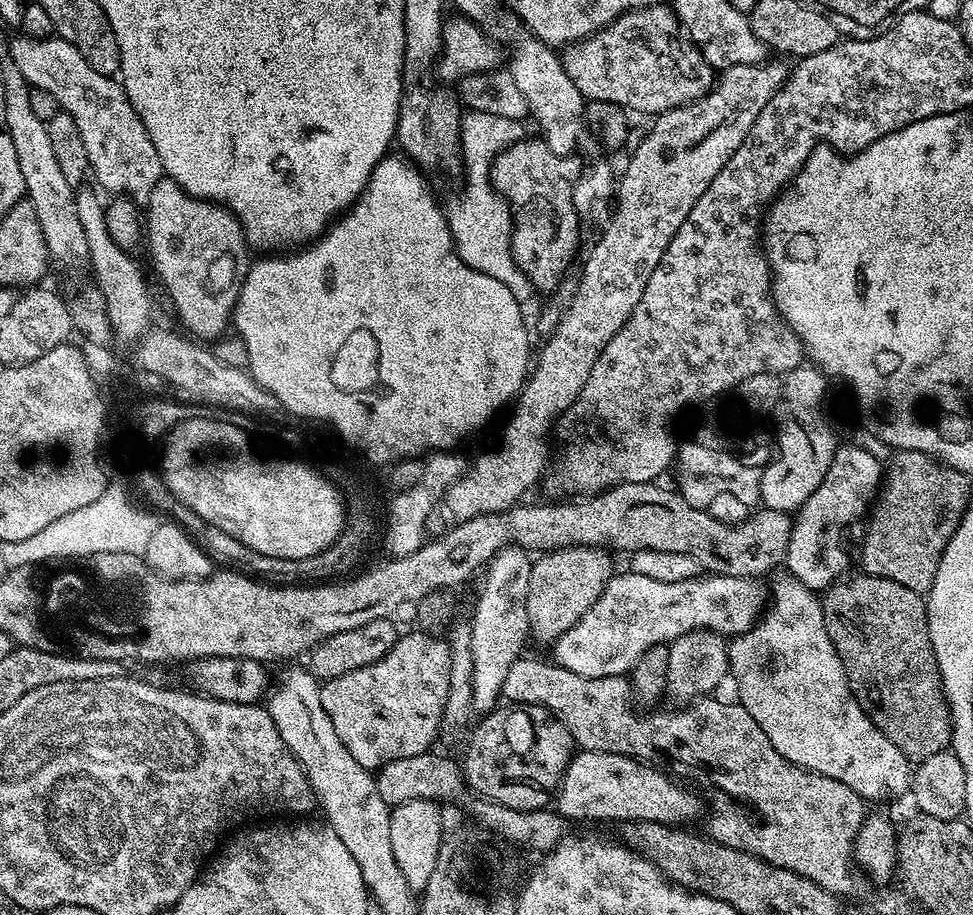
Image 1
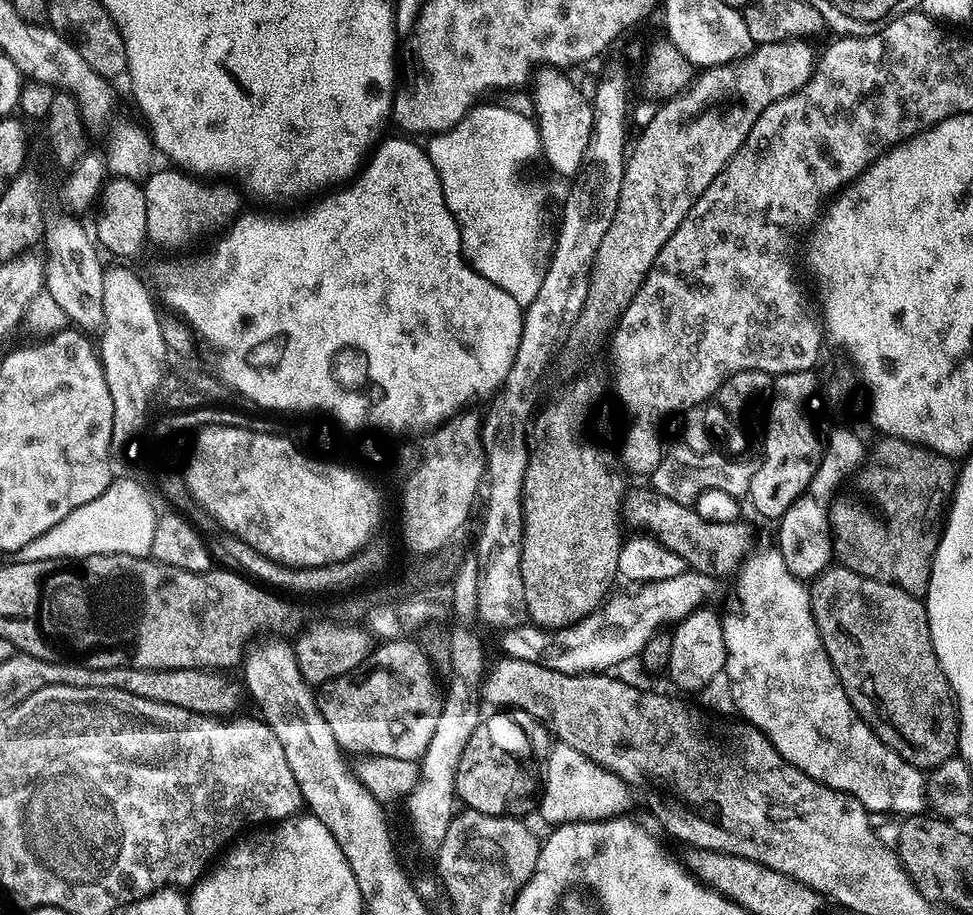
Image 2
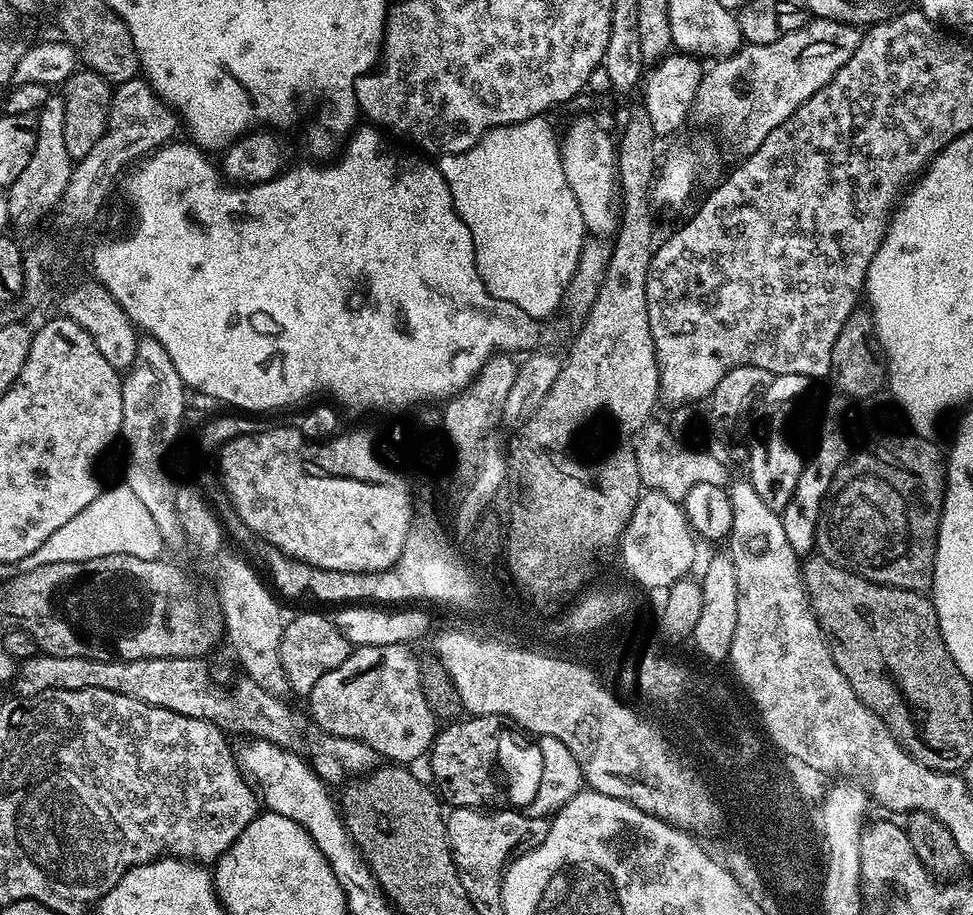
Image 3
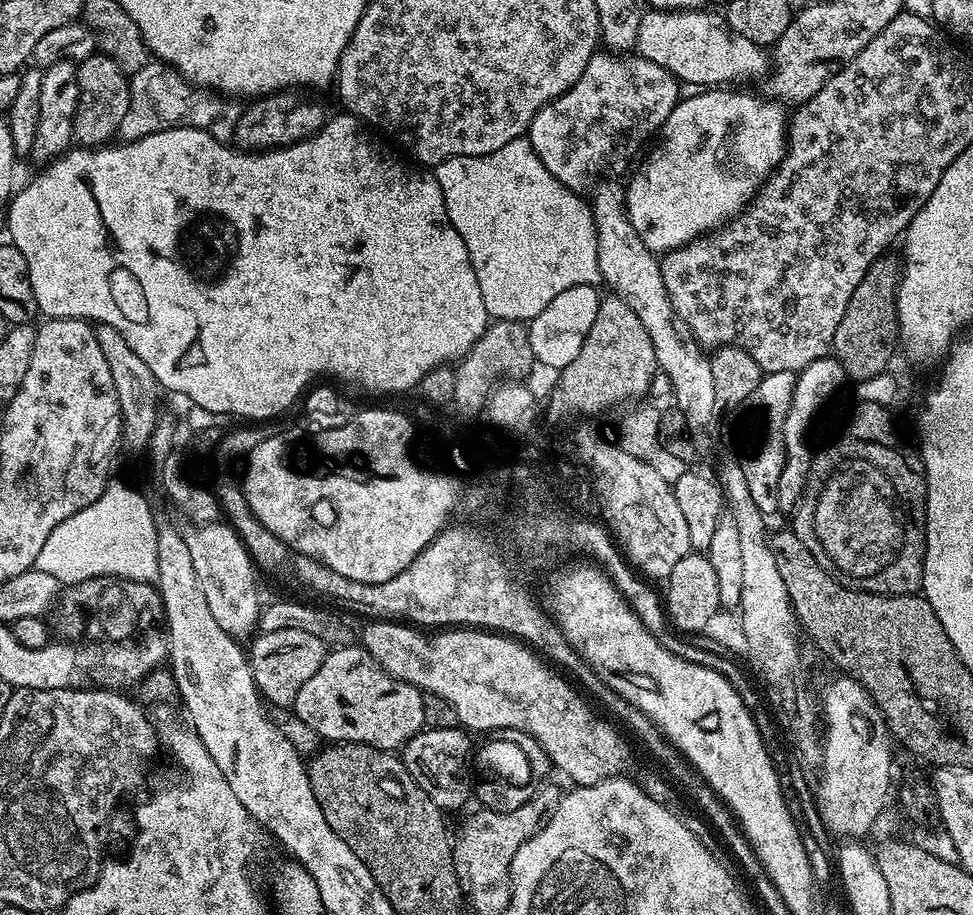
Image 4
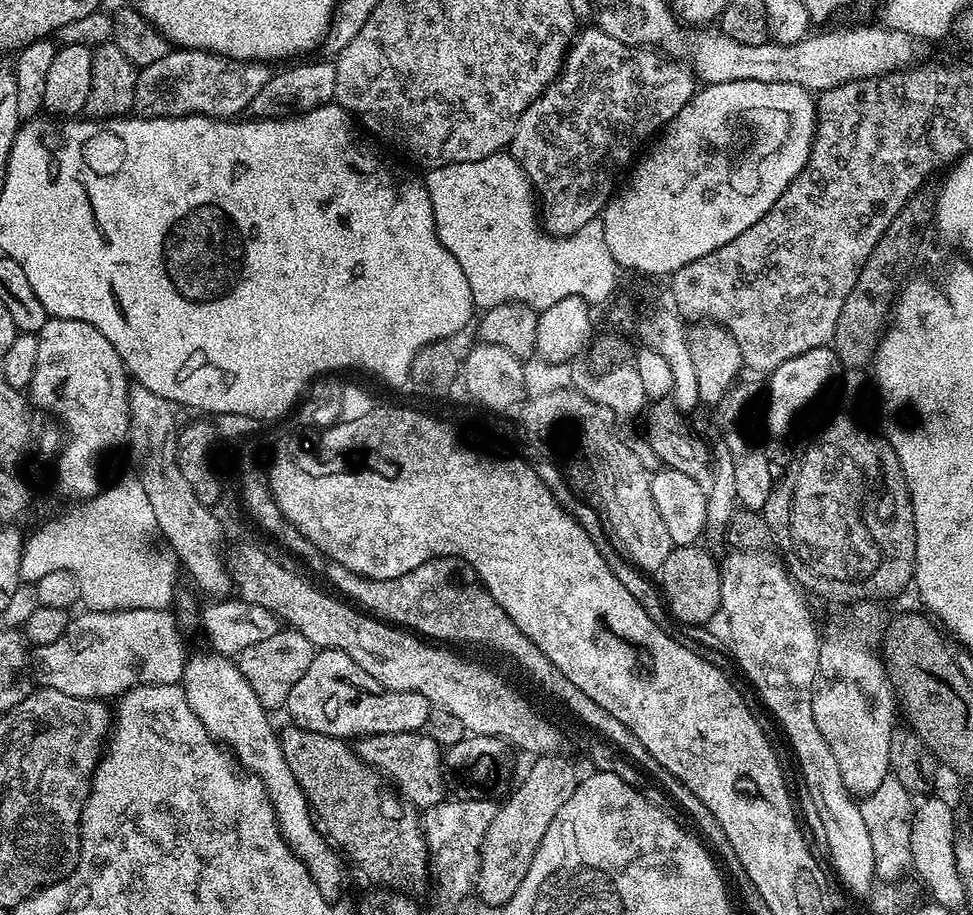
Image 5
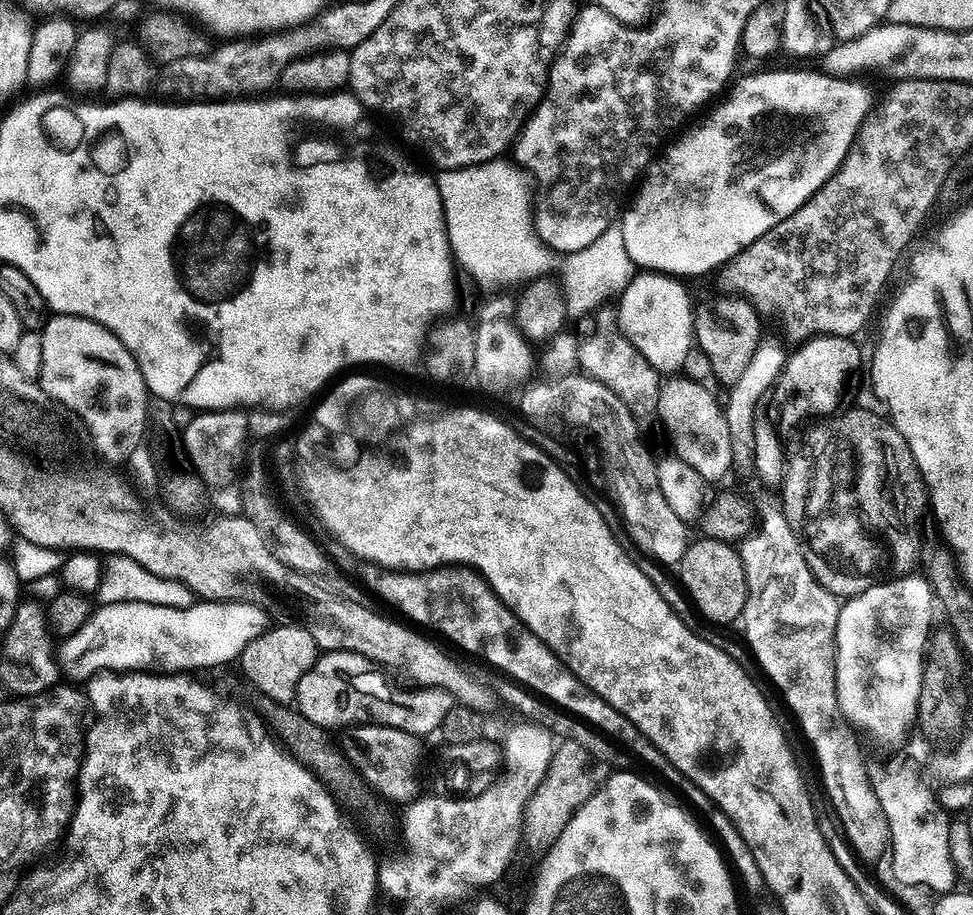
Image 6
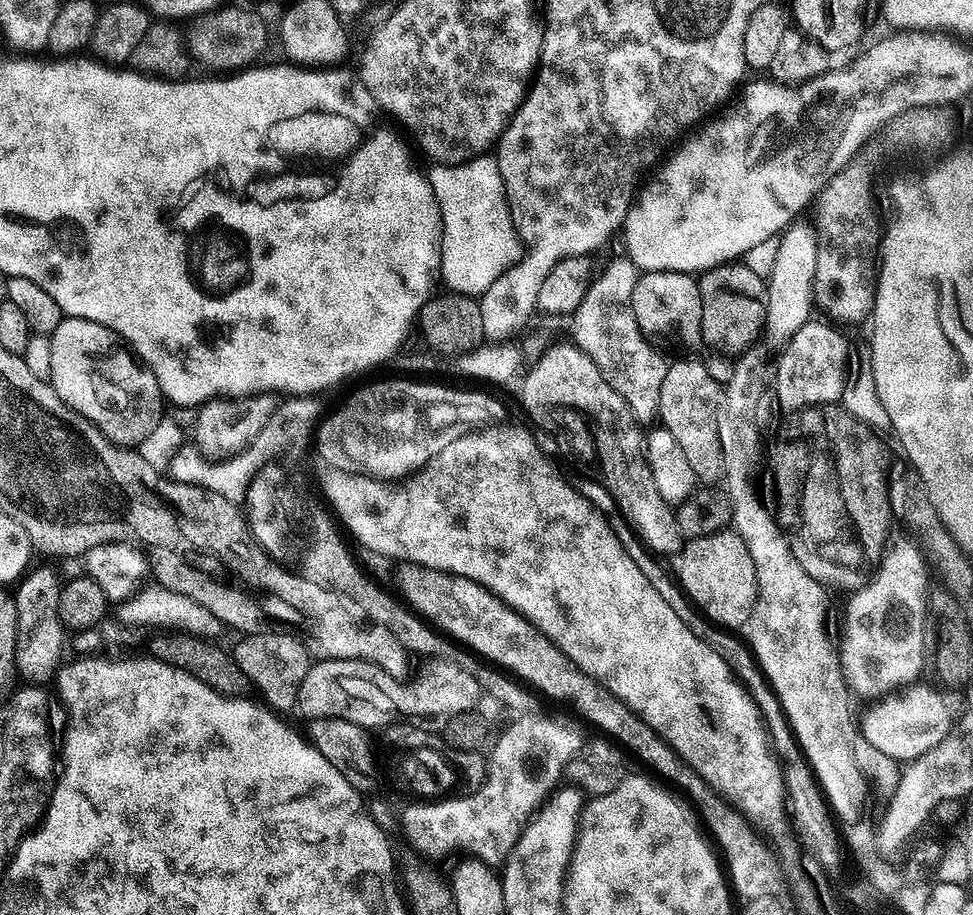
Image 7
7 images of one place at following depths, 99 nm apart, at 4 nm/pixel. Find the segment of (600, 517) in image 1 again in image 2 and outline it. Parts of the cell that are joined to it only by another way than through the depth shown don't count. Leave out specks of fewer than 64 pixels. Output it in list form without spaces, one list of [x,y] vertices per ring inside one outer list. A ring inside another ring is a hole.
[[[651,487],[631,491],[626,498],[626,520],[637,524],[637,529],[655,534],[666,547],[680,556],[690,558],[693,569],[713,578],[731,577],[744,562],[744,557],[753,551],[752,532],[744,522],[706,522],[696,513],[695,507],[679,504]]]

